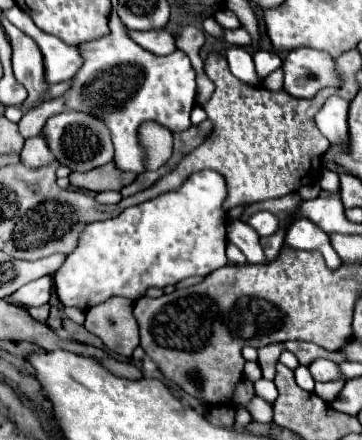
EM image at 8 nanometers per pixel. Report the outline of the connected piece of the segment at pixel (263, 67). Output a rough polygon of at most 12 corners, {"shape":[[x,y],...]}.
{"shape":[[256,51],[258,79],[264,81],[282,65],[272,51]]}

